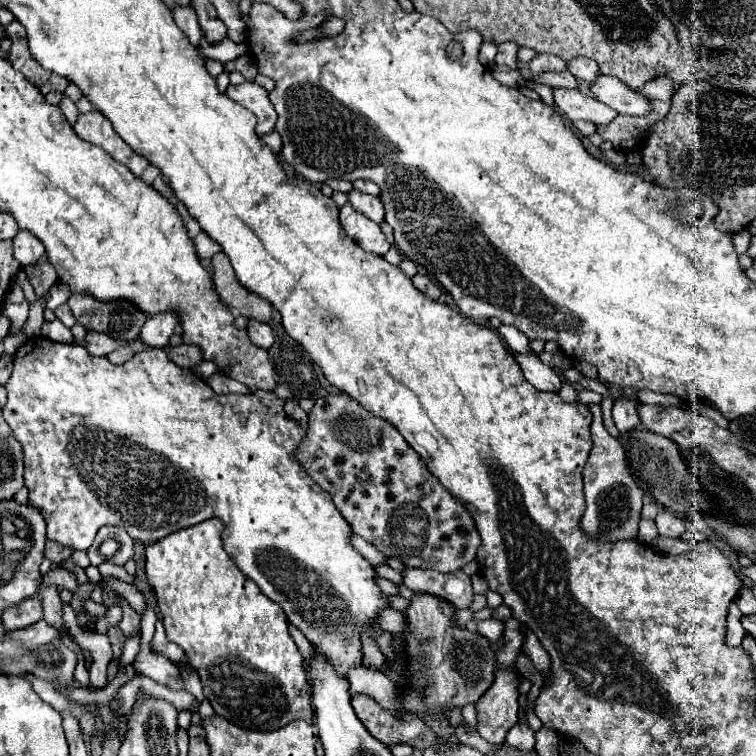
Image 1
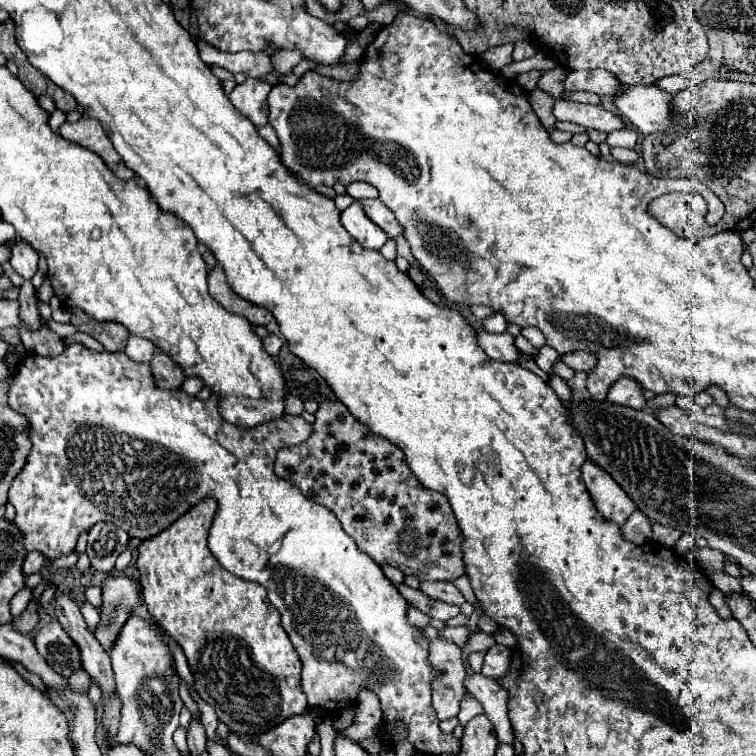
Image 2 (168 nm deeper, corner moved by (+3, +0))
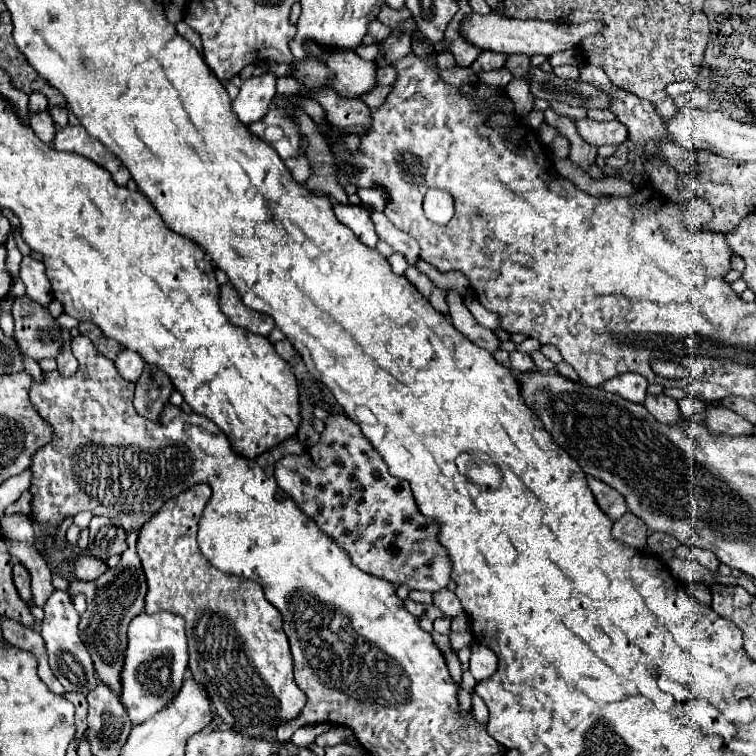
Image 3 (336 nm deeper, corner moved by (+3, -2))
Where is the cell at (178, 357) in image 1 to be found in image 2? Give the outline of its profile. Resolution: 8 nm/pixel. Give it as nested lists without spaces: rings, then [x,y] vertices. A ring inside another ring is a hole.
[[[155,351],[153,359],[149,361],[149,367],[153,373],[153,381],[159,389],[179,389],[185,379],[183,369],[161,351]]]

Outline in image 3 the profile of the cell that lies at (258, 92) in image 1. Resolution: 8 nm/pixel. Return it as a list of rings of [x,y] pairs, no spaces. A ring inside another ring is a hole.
[[[273,73],[253,75],[247,81],[243,81],[241,91],[239,91],[237,99],[233,101],[233,111],[237,113],[239,121],[245,125],[261,121],[267,115],[275,93],[277,91],[275,91]]]

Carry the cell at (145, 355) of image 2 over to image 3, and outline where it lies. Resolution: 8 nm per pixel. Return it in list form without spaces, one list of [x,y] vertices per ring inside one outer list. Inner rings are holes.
[[[123,349],[119,353],[119,357],[115,359],[115,365],[117,365],[117,371],[129,381],[137,381],[141,371],[145,369],[143,357],[137,351],[131,351],[131,349]]]

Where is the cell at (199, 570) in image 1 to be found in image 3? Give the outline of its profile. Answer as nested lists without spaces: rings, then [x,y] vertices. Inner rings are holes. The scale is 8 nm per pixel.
[[[203,483],[201,487],[193,487],[193,491],[185,491],[185,495],[165,503],[165,507],[139,531],[137,553],[141,557],[149,587],[145,597],[145,611],[149,615],[169,611],[185,619],[191,655],[189,671],[193,673],[193,679],[205,687],[217,715],[233,731],[257,739],[275,739],[277,727],[295,719],[297,711],[305,707],[305,693],[299,691],[293,679],[293,657],[289,651],[287,635],[283,631],[281,613],[265,599],[261,585],[221,573],[205,559],[205,555],[201,555],[197,545],[197,529],[209,499],[209,485]]]

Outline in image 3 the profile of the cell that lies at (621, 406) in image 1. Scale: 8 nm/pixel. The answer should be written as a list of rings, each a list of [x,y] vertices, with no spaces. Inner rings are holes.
[[[625,373],[609,379],[603,385],[603,389],[615,395],[621,395],[623,399],[629,399],[633,403],[643,403],[647,395],[647,379],[637,373]]]

